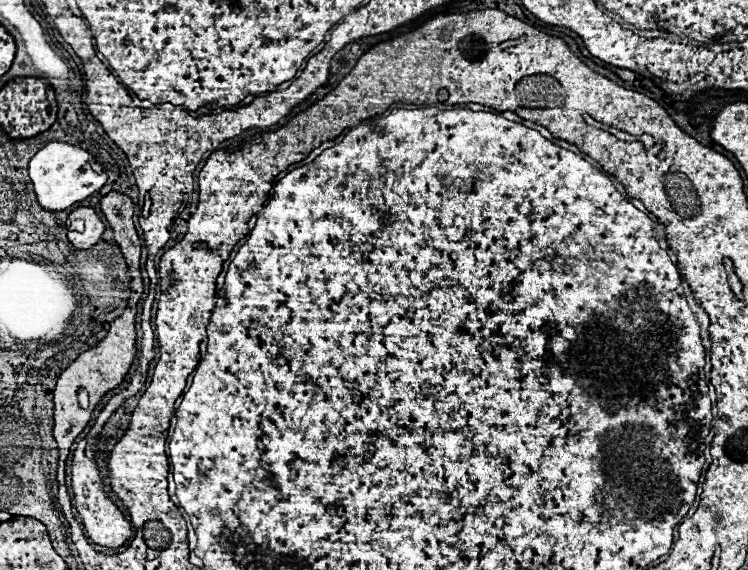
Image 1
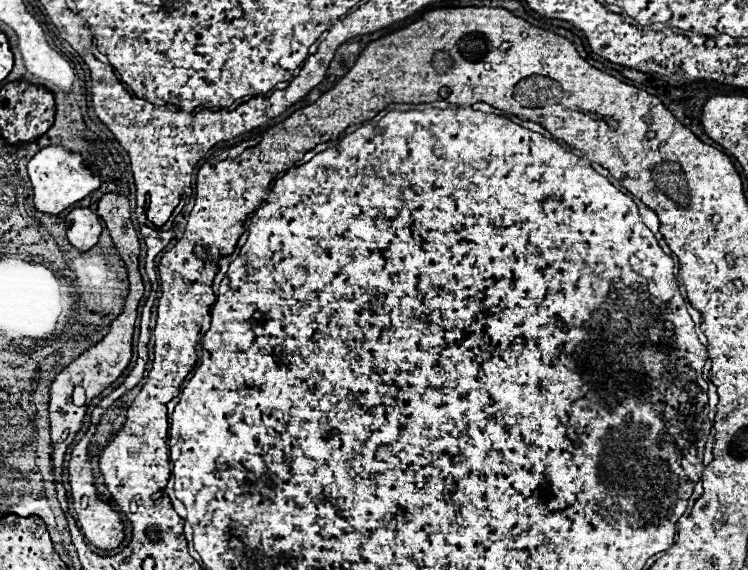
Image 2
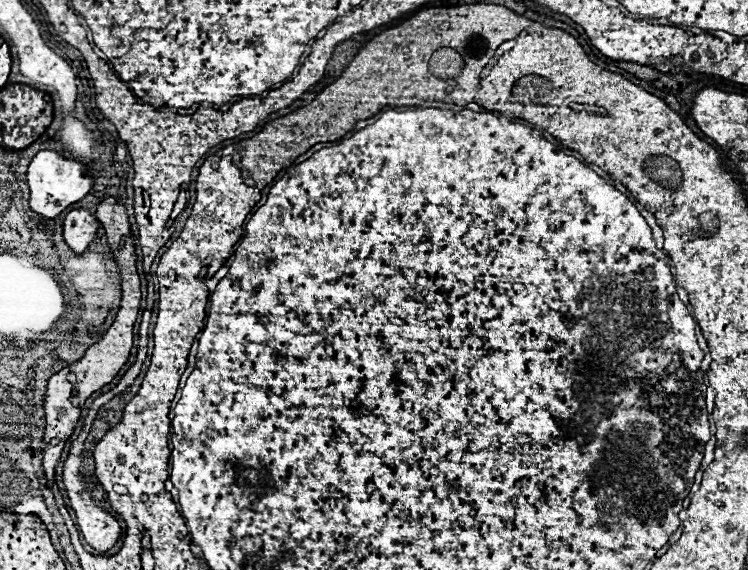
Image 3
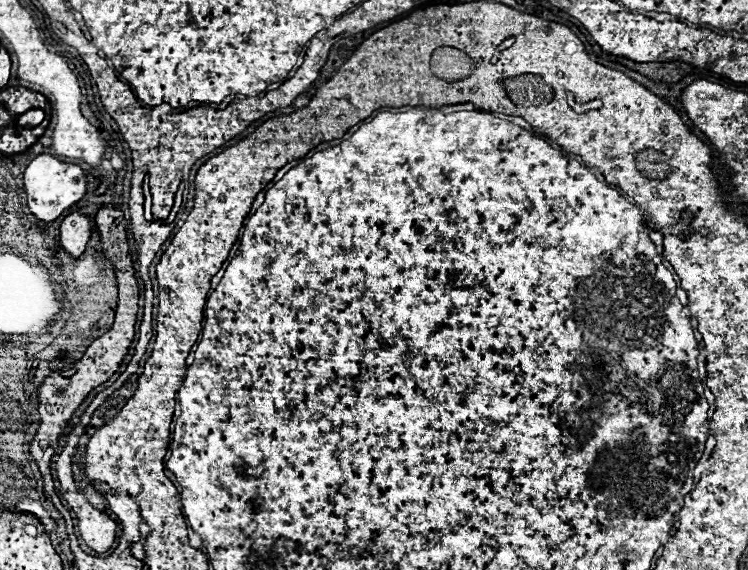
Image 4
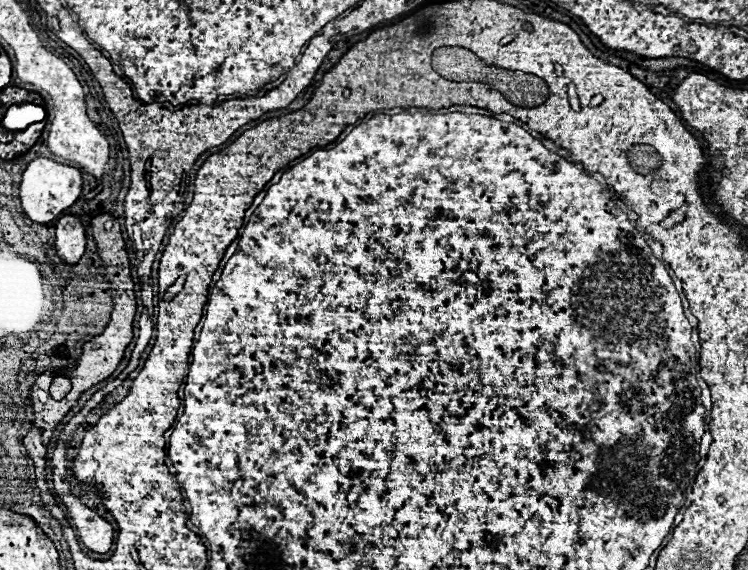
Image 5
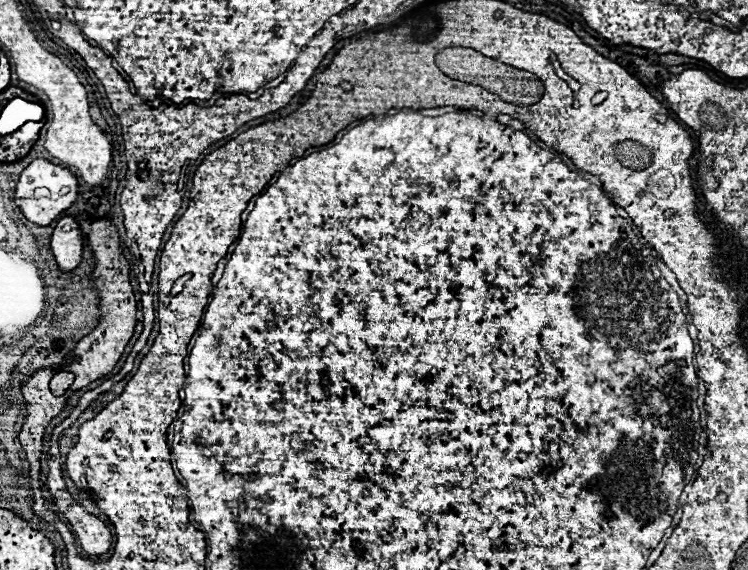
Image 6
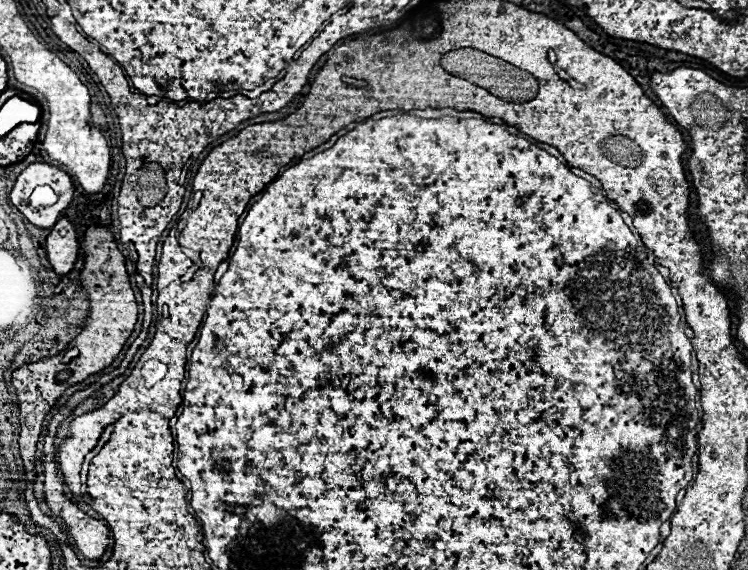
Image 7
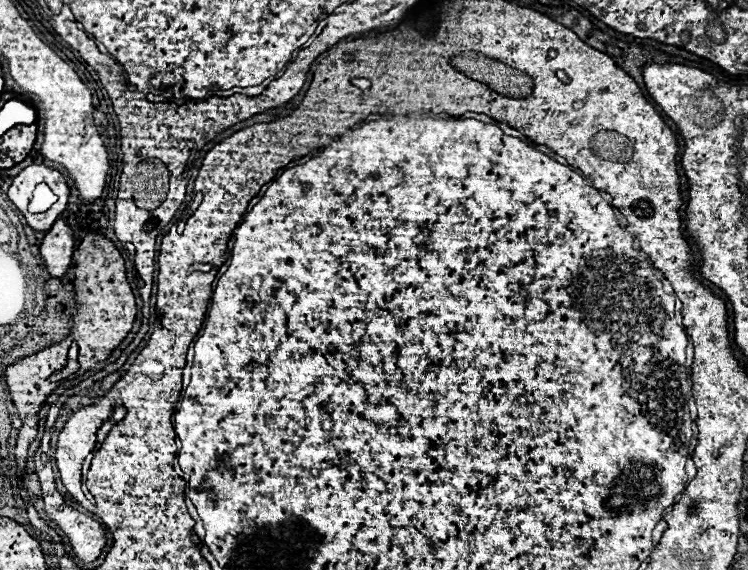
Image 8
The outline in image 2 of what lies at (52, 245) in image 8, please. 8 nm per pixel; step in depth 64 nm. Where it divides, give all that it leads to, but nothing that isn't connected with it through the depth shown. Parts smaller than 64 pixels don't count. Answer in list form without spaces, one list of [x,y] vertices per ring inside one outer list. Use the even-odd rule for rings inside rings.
[[[74,208],[66,216],[66,234],[76,250],[90,250],[102,232],[100,218],[90,208]]]

